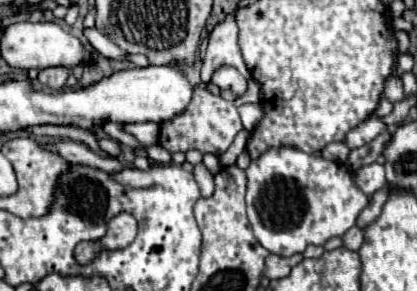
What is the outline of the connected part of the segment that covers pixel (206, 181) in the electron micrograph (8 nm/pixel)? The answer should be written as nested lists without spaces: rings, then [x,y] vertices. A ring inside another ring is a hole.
[[[203,163],[195,165],[195,179],[199,183],[199,189],[201,189],[201,197],[211,197],[213,195],[213,175],[205,169]]]

